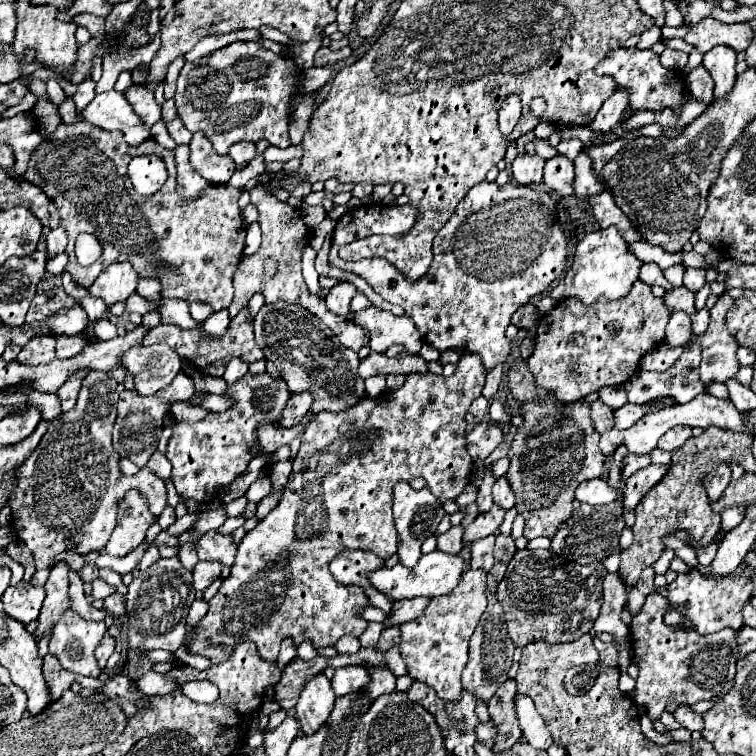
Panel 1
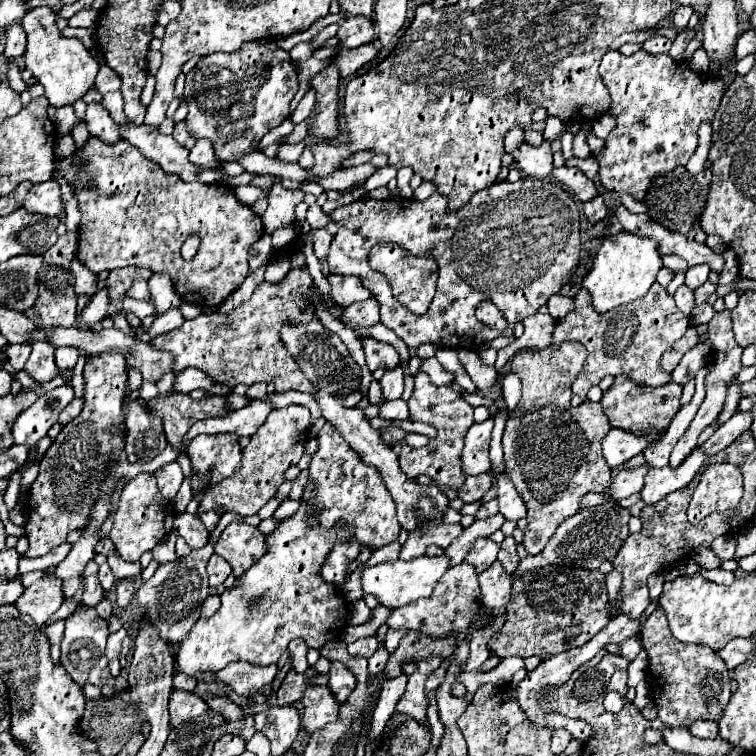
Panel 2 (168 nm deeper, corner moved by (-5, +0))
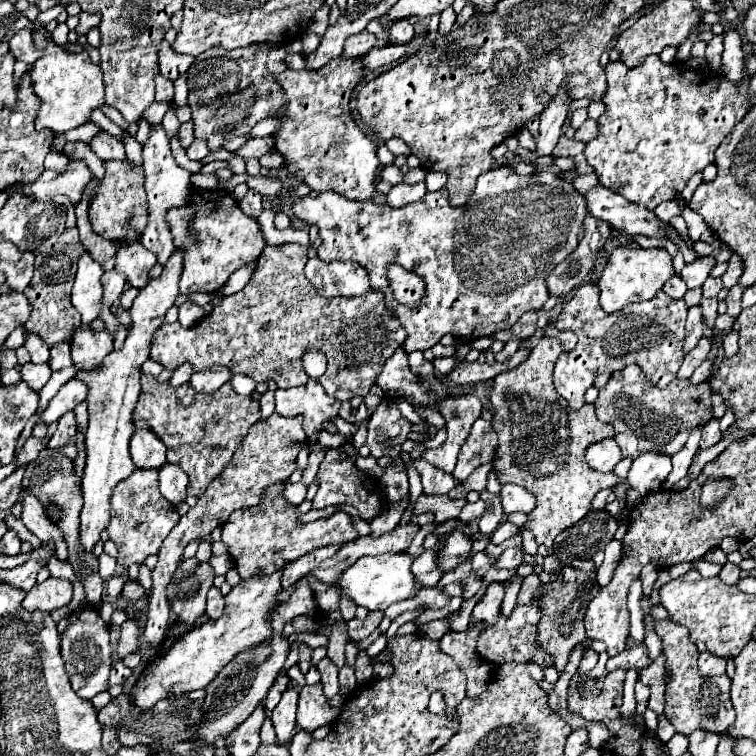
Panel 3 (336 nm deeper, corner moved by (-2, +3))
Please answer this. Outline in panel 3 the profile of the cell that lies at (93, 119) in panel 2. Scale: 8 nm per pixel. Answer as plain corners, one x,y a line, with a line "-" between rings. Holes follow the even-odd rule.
106,131
98,133
92,141
90,141
90,149
102,159
102,161
124,161
126,159
126,151
122,141
114,139
112,135
108,135

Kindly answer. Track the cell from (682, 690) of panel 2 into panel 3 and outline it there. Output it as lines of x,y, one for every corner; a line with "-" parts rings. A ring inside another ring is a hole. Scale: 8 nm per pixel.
654,621
654,629
662,639
666,669
672,671
672,681
666,685
666,717
674,725
674,729
682,735
690,735
696,729
726,733
726,729
734,723
734,707
730,701
730,677
700,677
698,675
698,649
690,641
690,633
686,627
674,621

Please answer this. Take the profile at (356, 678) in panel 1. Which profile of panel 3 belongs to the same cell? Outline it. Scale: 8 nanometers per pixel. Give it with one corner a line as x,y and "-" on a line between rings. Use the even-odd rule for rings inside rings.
326,657
316,665
316,669
320,671
320,677
322,677
320,681
324,685
324,695
328,699
334,697
338,693
338,689
340,689
340,685
338,685
338,667

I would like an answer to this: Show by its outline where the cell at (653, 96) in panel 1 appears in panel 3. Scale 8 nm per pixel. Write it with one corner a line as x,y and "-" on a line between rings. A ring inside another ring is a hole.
650,55
640,67
634,69
628,69
622,61
608,63
606,77
608,89
602,97
606,111
598,119
598,137
586,145
584,155
588,165
598,175
600,185
624,195
634,203
642,203
648,209
654,209
662,201
674,199
694,173
704,171
706,165
714,165
714,151
750,109
750,97
746,91
742,93
724,75
684,67
678,69
678,63
666,65
658,55

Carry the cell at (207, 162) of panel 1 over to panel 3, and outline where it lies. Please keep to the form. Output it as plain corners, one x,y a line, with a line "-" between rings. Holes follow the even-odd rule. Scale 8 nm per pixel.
196,139
188,149
186,149
186,155
190,157
190,159
194,159
194,161
200,161
200,159
204,159
206,155
208,155
208,147
206,147
206,141
202,141
202,139

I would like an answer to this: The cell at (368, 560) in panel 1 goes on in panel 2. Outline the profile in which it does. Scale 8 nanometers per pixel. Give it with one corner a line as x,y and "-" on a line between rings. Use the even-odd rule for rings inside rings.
357,542
337,544
333,552
329,554
329,558
325,560
325,566
321,568
323,580
333,582
333,584
343,584
347,576
347,568
359,556
359,552
361,552
361,544

